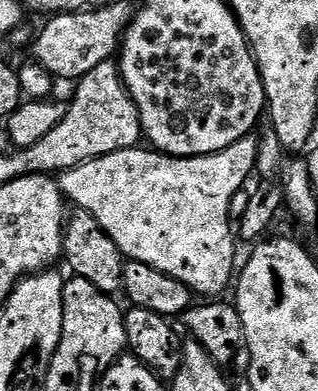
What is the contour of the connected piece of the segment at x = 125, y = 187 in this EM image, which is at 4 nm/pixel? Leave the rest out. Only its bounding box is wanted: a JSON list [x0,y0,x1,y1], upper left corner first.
[59,135,258,297]

